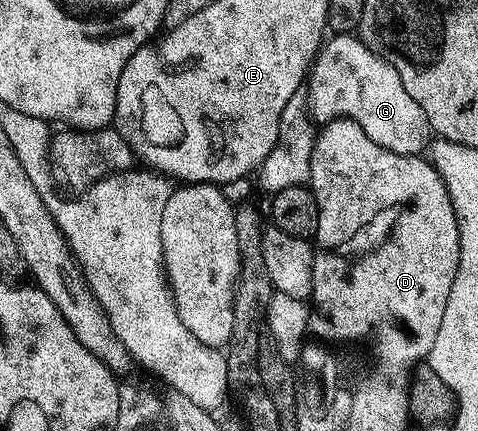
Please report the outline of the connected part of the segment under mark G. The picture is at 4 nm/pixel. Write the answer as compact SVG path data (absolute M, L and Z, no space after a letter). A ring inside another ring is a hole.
M354 34L331 35L318 49L304 85L304 97L308 116L315 125L321 126L329 120L339 118L351 120L360 126L360 130L364 130L364 134L368 134L368 138L372 138L372 142L376 142L376 146L392 154L417 156L427 147L432 136L428 122L424 118L424 110L420 110L420 106L416 106L414 99L408 95L408 90L404 90L400 74L396 74L396 70L392 70L392 66L384 62L384 58L377 56Z

